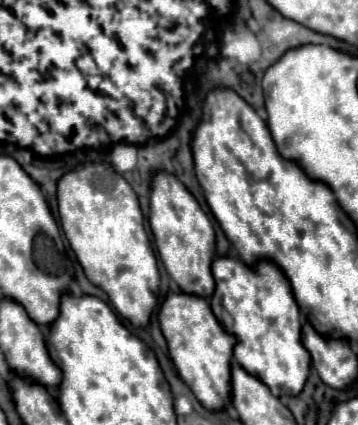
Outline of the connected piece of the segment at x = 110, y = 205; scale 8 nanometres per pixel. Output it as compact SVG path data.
M80 165L58 181L58 211L62 229L88 281L108 295L110 305L128 319L132 327L148 327L150 315L158 303L160 273L144 231L144 215L138 197L126 179L110 165Z

